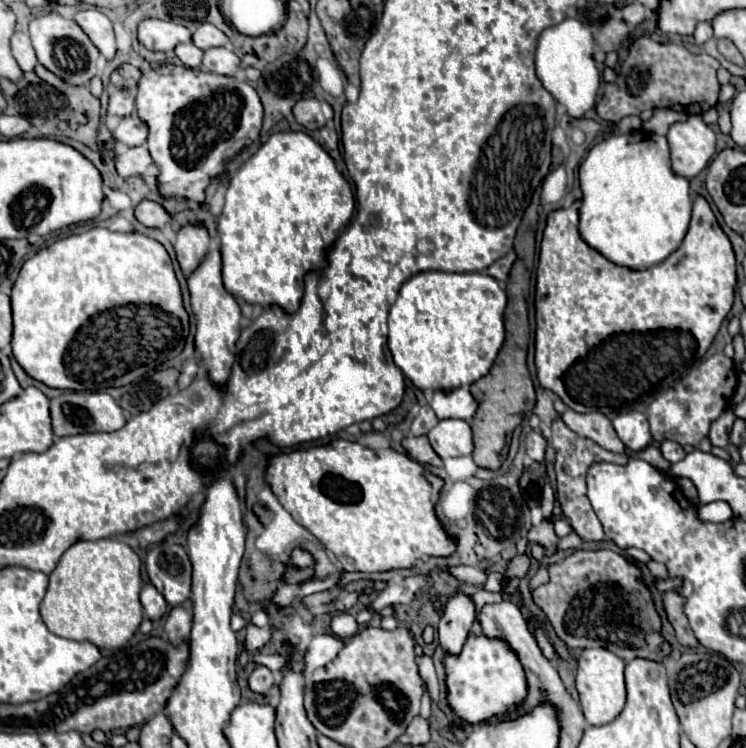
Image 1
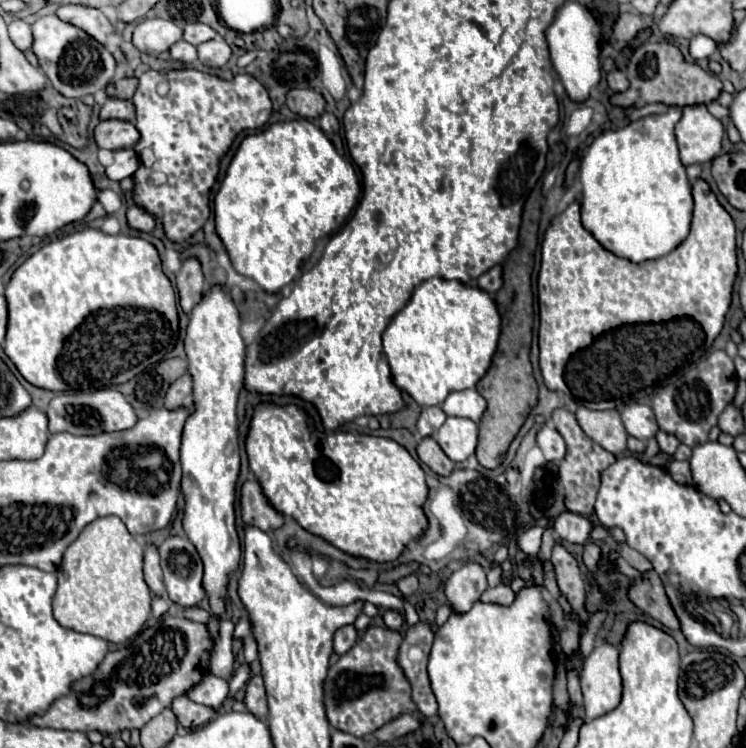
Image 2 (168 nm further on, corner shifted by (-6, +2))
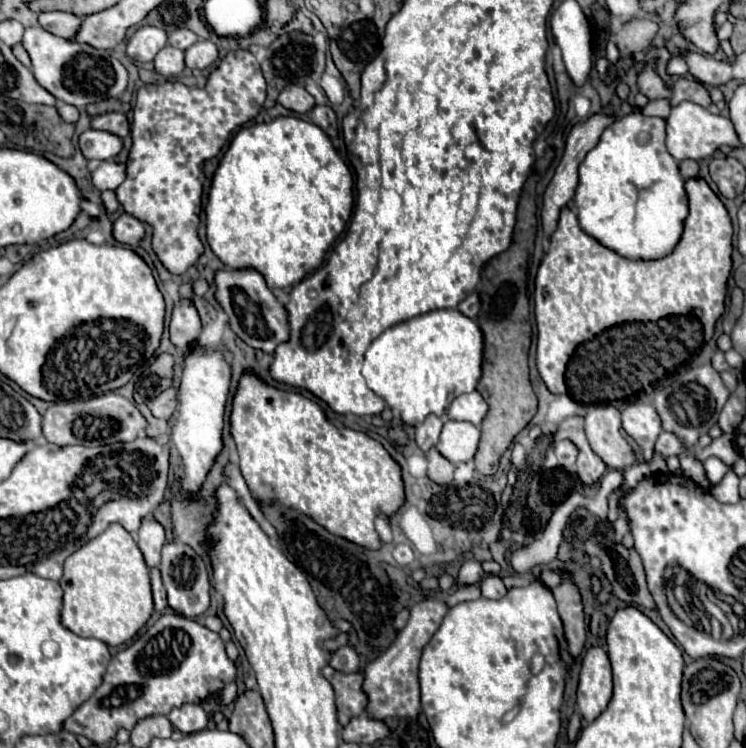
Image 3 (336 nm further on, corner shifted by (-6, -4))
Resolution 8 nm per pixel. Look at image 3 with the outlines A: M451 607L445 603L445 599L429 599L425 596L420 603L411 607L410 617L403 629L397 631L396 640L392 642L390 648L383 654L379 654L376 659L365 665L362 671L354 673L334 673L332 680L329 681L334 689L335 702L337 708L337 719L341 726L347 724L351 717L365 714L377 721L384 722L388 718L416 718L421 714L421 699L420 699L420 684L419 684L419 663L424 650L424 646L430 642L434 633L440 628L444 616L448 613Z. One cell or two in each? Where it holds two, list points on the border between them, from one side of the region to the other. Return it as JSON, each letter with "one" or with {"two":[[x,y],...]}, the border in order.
{"A":{"two":[[362,671],[361,689],[366,698],[363,709],[364,713]]}}

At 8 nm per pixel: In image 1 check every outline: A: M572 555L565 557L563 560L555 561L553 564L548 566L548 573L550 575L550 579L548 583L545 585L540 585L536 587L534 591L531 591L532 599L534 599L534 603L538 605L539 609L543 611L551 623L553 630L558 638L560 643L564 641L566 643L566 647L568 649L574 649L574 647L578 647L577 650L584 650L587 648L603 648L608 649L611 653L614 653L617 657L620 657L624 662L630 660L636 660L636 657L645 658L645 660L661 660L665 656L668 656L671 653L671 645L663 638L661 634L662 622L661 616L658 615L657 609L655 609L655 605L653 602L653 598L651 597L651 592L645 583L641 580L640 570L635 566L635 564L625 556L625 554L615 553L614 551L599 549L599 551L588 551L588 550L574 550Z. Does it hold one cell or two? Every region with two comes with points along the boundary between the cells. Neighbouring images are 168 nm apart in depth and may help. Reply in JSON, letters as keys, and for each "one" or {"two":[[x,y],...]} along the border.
{"A":"one"}

